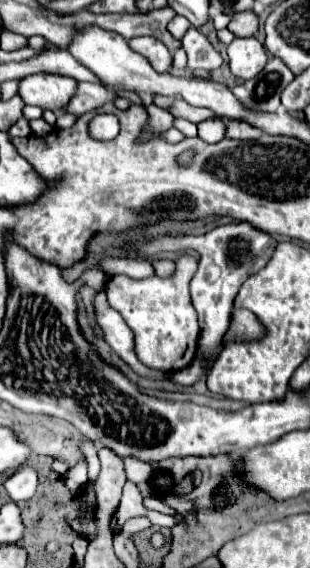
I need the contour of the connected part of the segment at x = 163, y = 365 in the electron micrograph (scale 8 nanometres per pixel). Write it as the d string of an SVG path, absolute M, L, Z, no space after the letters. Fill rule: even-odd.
M180 256L176 262L176 274L168 280L158 276L132 280L124 274L108 280L108 304L118 310L124 322L132 328L136 354L148 368L170 373L182 369L194 359L200 328L197 312L192 308L188 282L192 280L196 268L198 262L192 256Z

